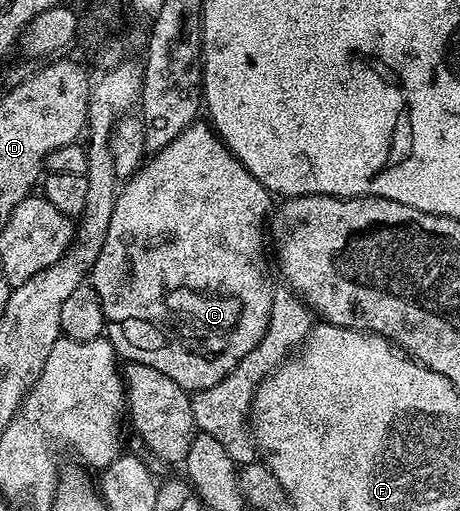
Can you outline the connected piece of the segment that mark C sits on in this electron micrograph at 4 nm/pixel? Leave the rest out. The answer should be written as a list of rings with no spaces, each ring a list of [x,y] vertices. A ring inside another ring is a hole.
[[[201,119],[187,126],[173,142],[154,152],[141,168],[120,186],[111,211],[111,224],[107,227],[107,239],[103,239],[103,251],[99,251],[99,259],[95,259],[91,274],[91,284],[99,295],[99,303],[105,316],[104,336],[109,338],[118,358],[129,363],[143,363],[147,367],[155,367],[155,371],[163,371],[167,379],[175,379],[179,387],[186,391],[196,391],[215,387],[215,383],[226,377],[261,342],[269,326],[271,303],[275,299],[273,281],[269,278],[269,265],[265,262],[267,218],[271,213],[269,200],[269,190],[263,187],[263,183],[259,183],[259,179],[255,179],[255,175],[251,175],[251,171],[247,171],[247,167],[243,167],[243,163],[239,163],[239,159],[235,159],[235,155],[222,143],[213,126]]]

